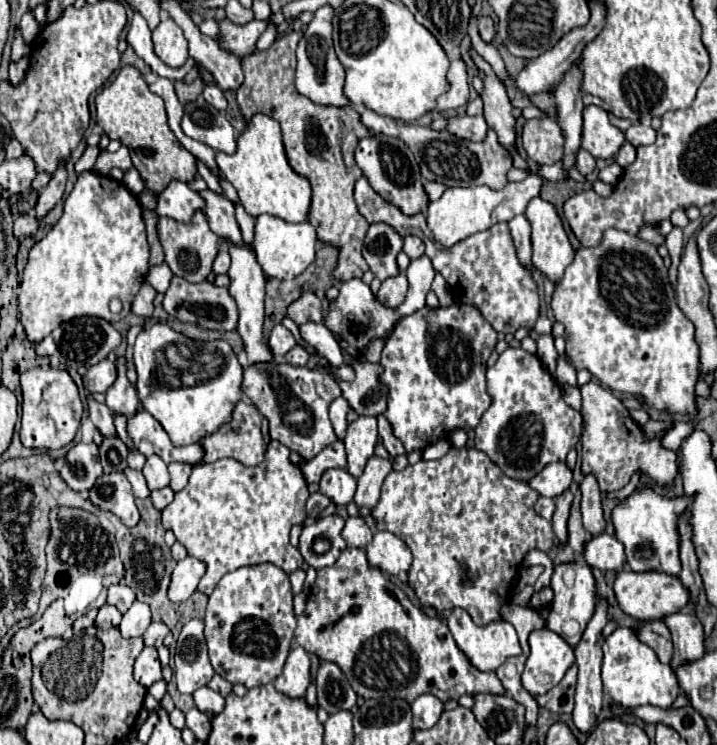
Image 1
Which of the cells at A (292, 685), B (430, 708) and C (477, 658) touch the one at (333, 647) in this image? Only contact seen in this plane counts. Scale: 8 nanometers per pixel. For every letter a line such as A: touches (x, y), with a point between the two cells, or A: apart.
A: touches (302, 647)
B: touches (431, 695)
C: touches (462, 650)

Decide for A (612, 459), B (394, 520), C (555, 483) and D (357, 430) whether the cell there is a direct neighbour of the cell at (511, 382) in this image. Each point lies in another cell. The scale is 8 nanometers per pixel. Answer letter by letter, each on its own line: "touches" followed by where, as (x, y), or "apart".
A: touches (581, 424)
B: touches (498, 466)
C: touches (544, 467)
D: apart

